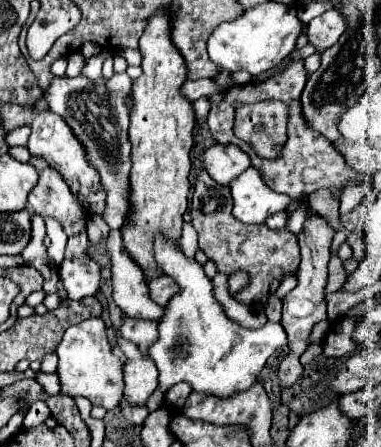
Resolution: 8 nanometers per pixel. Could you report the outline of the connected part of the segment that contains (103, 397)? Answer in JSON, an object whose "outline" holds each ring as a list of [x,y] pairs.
{"outline":[[[90,318],[80,324],[70,326],[64,332],[64,338],[58,346],[58,376],[60,376],[60,392],[66,396],[84,396],[94,406],[104,406],[112,410],[122,400],[122,364],[112,354],[110,342],[106,338],[106,328],[102,318]]]}

